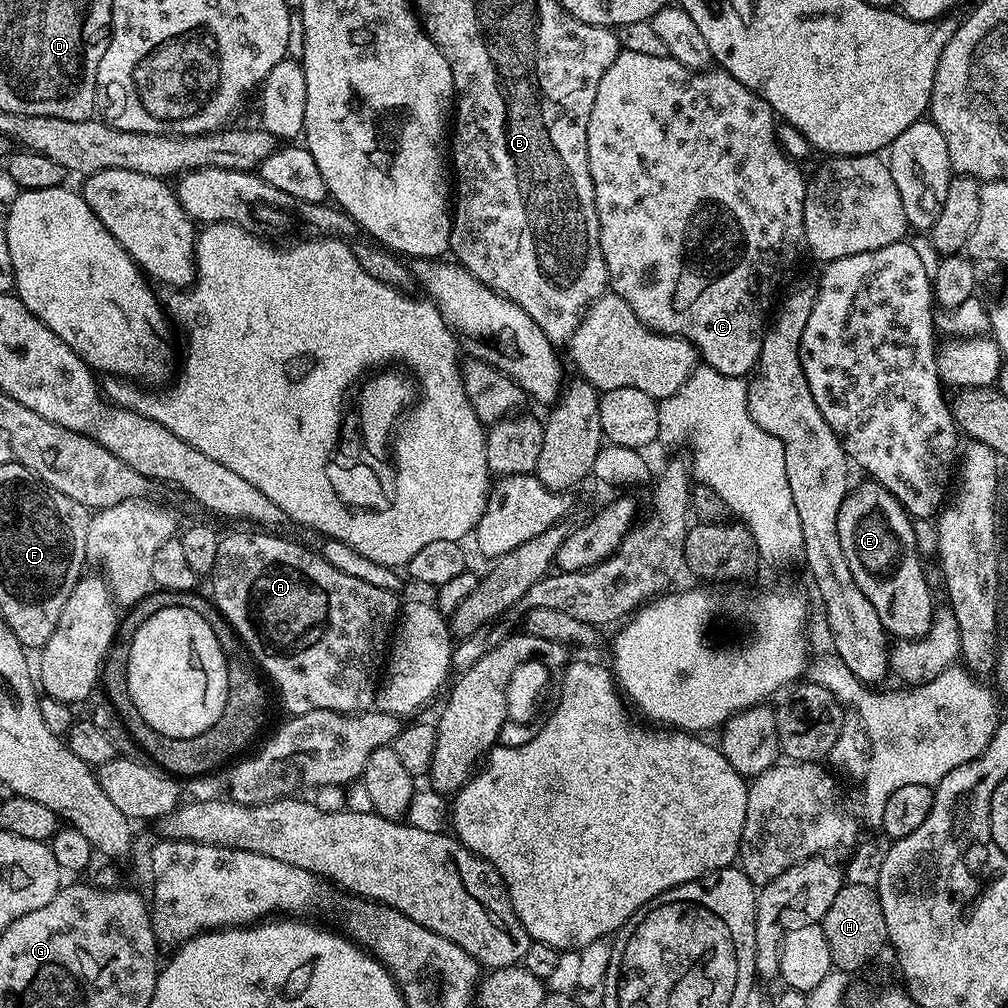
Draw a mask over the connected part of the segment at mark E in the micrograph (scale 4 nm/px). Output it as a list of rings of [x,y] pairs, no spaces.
[[[871,478],[863,482],[865,484],[860,484],[857,488],[855,485],[849,491],[838,510],[838,542],[842,542],[842,554],[846,554],[846,561],[849,562],[858,589],[866,594],[874,610],[881,616],[887,635],[897,641],[919,640],[921,636],[927,636],[932,625],[934,588],[925,576],[925,562],[920,561],[920,548],[916,545],[917,525],[913,517],[896,501],[894,494],[890,494],[890,490]]]

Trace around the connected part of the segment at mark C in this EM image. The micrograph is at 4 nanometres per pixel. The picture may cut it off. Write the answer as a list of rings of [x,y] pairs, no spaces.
[[[621,50],[610,62],[606,74],[602,74],[602,82],[598,82],[598,94],[594,94],[594,110],[590,110],[590,122],[588,123],[588,133],[586,142],[588,143],[588,165],[590,166],[590,178],[594,186],[594,198],[596,199],[596,213],[598,214],[598,226],[600,227],[600,245],[602,246],[602,258],[606,262],[608,271],[608,283],[611,291],[616,292],[624,299],[626,306],[634,310],[634,314],[644,323],[645,326],[652,329],[653,332],[660,332],[664,336],[680,336],[683,340],[689,340],[696,348],[699,359],[707,367],[718,370],[718,374],[723,376],[743,376],[747,377],[755,369],[760,351],[762,350],[762,338],[766,321],[769,319],[770,311],[768,307],[772,304],[772,295],[776,292],[776,283],[784,276],[784,271],[799,258],[805,251],[804,230],[803,230],[803,204],[806,176],[800,173],[801,166],[797,161],[787,155],[781,148],[776,132],[778,127],[777,117],[768,105],[758,94],[754,94],[738,78],[734,78],[729,72],[723,70],[705,70],[703,72],[692,72],[686,66],[682,66],[678,60],[673,60],[671,56],[651,56],[650,54],[634,54]]]

